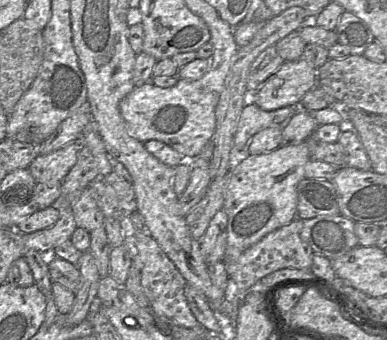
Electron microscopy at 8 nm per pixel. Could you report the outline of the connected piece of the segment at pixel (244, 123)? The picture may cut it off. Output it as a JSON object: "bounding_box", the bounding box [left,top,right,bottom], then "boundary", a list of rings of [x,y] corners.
{"bounding_box":[233,101,301,149],"boundary":[[[301,101],[273,111],[264,111],[255,103],[245,105],[234,135],[233,147],[246,149],[252,136],[265,128],[280,125],[285,119],[294,116],[300,106]]]}

